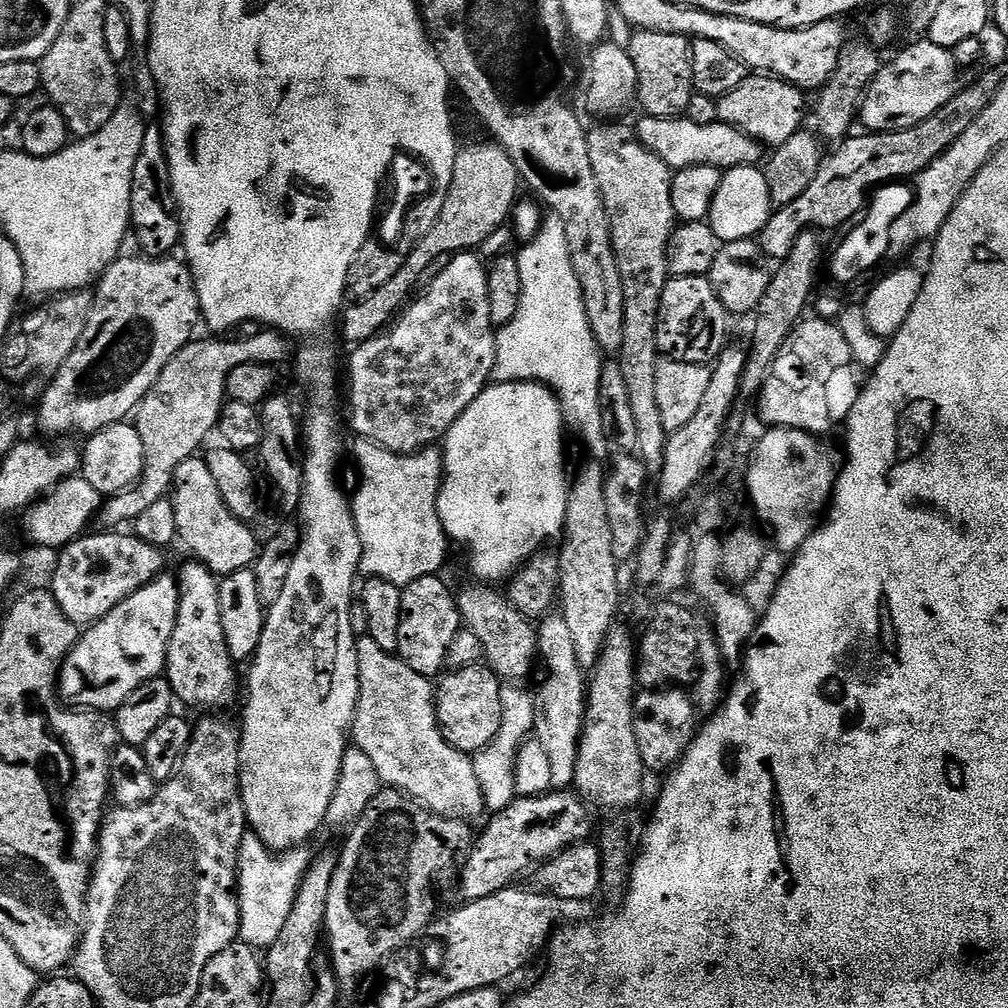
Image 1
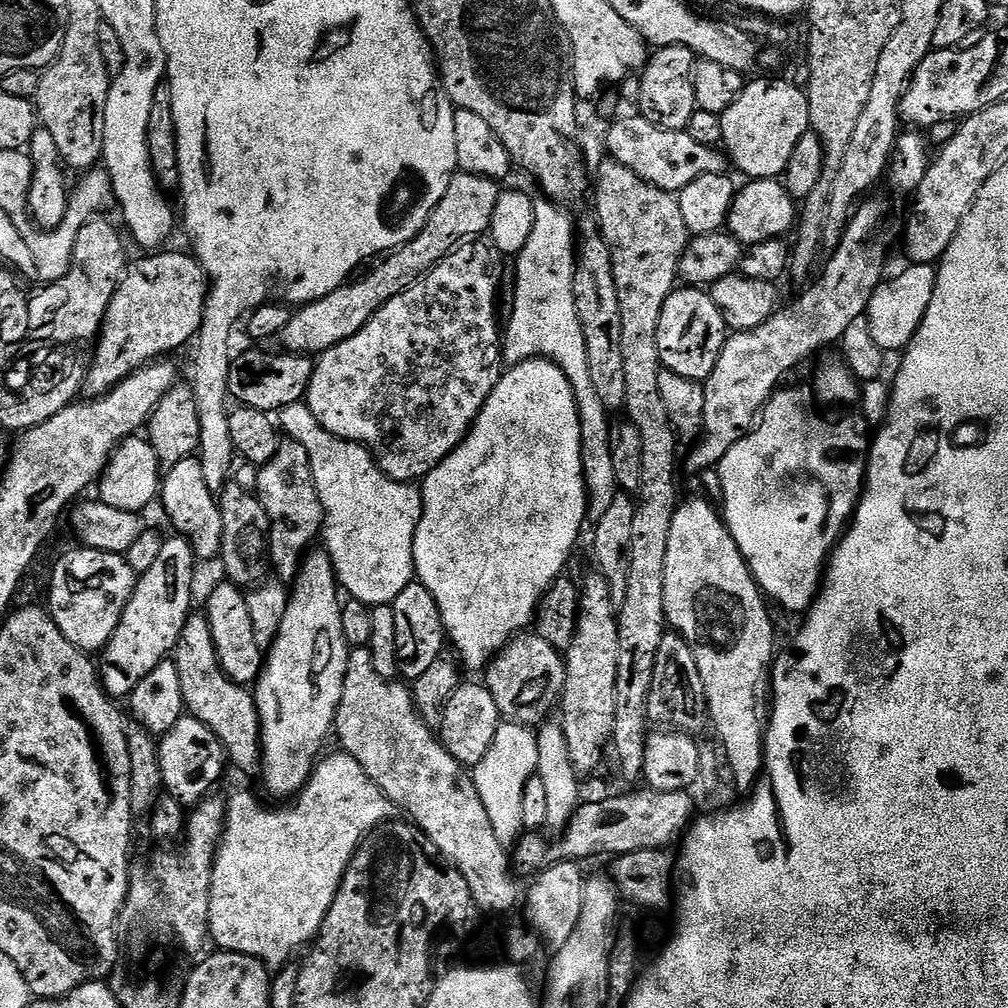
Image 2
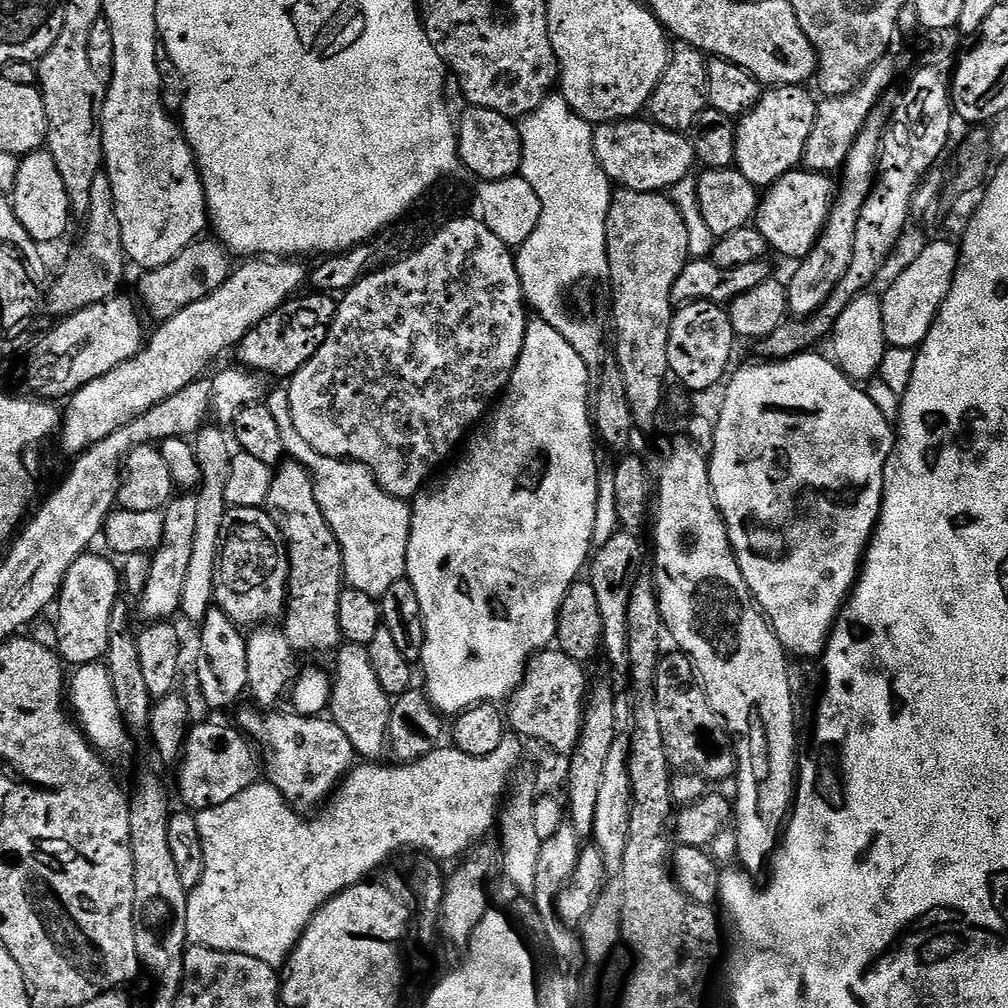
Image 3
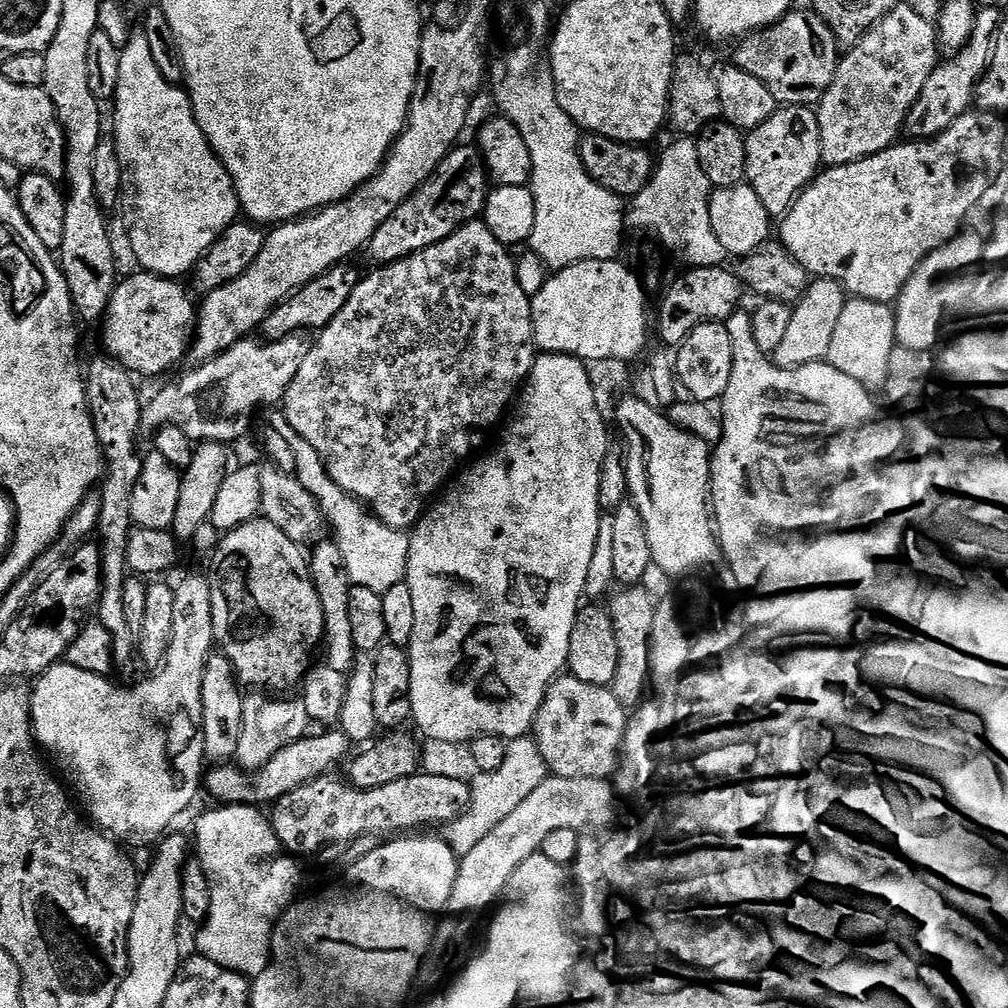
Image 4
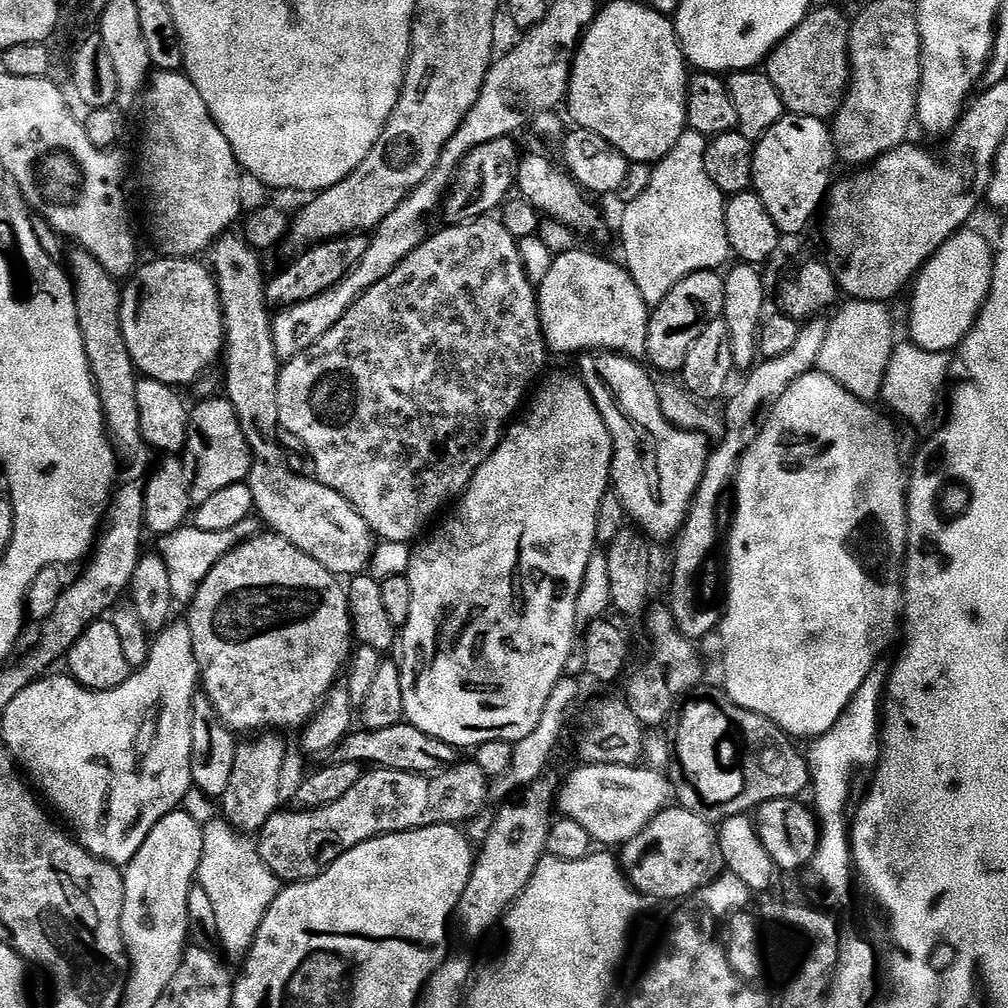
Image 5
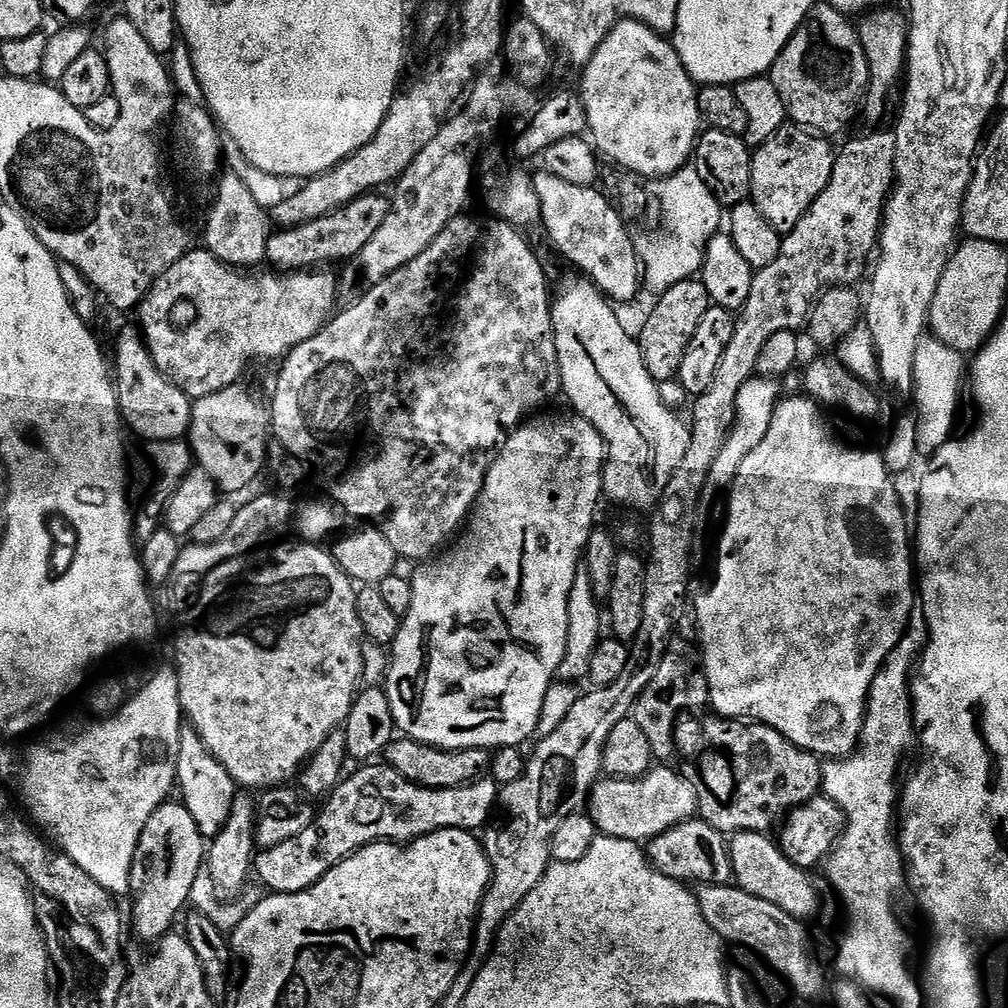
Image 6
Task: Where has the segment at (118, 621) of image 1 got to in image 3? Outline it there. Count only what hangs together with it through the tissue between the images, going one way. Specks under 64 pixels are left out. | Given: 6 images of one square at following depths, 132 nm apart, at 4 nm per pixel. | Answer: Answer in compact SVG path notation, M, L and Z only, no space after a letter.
M180 494L173 499L164 514L164 537L160 547L152 556L152 569L145 590L138 597L140 612L148 622L168 622L172 615L180 612L182 589L186 587L186 574L189 572L190 558L194 551L194 534L197 525L197 507L195 495Z

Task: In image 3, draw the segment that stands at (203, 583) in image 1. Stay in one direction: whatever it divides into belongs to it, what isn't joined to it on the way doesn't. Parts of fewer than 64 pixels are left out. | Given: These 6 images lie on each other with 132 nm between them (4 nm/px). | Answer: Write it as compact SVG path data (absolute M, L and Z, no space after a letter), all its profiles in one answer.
M255 707L243 708L239 709L238 727L253 745L262 749L262 768L267 783L281 792L295 812L315 813L339 788L340 781L352 771L358 760L342 726L330 718L301 716L292 710L288 710L285 716L272 716L276 714Z

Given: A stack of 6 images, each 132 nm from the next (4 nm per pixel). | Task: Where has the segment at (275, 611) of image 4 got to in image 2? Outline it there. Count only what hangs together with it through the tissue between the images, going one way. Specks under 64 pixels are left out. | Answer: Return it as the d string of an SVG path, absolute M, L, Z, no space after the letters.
M228 482L219 491L218 499L220 502L220 513L224 523L224 547L222 549L222 561L224 560L224 572L229 581L241 586L255 586L265 579L266 573L260 569L260 563L266 560L269 555L268 550L268 532L272 528L268 521L266 510L262 502L256 497L255 491L243 488L242 485L235 482Z

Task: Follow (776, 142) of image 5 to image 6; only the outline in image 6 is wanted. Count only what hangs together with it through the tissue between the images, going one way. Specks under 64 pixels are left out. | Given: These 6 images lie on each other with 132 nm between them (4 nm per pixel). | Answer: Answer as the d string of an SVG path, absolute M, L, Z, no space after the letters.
M785 126L752 157L751 203L758 206L762 218L781 234L787 234L802 222L810 206L826 190L836 165L837 153L832 152L829 141L823 135L813 134L799 126Z

